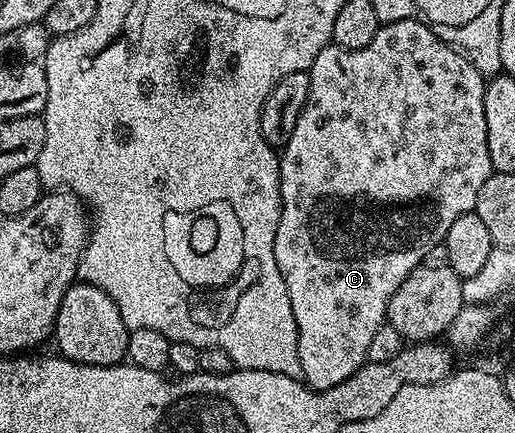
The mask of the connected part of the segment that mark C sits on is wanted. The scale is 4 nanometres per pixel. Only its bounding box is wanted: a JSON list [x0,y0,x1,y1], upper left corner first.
[274,20,492,392]

